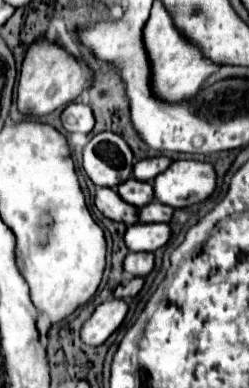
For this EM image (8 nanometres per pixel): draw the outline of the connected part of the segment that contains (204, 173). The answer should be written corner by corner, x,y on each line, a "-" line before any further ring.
176,160
152,182
154,200
172,208
184,208
206,200
216,186
216,174
210,162

